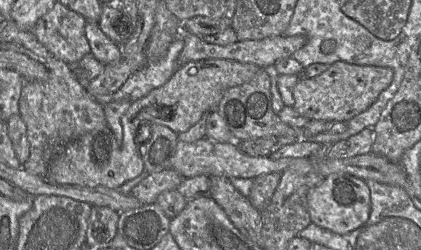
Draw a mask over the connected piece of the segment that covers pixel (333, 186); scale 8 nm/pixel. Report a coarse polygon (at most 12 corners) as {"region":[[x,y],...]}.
{"region":[[333,173],[307,194],[311,222],[348,234],[367,222],[365,180]]}

